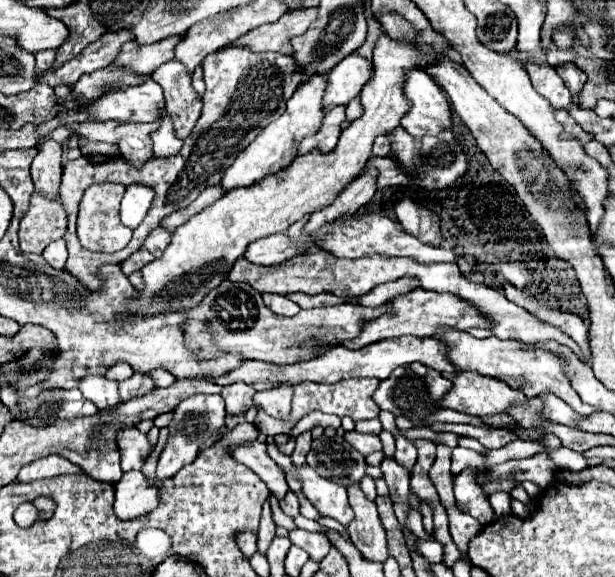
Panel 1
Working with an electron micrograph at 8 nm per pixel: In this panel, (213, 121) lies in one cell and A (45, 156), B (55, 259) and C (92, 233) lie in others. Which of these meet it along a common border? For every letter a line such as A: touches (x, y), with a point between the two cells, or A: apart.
A: touches (60, 180)
B: touches (67, 251)
C: touches (77, 221)

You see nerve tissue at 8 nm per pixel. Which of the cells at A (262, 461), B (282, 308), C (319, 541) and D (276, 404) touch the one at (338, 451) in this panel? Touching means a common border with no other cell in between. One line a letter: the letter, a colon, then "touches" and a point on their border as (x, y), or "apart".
A: apart
B: apart
C: apart
D: apart

